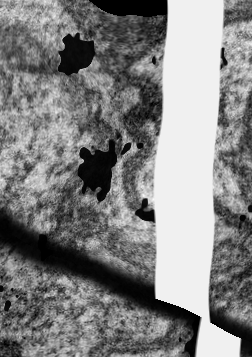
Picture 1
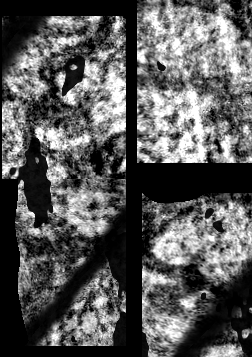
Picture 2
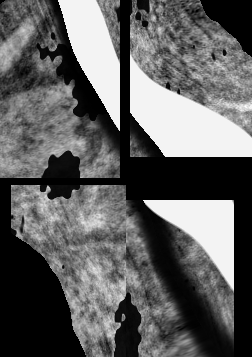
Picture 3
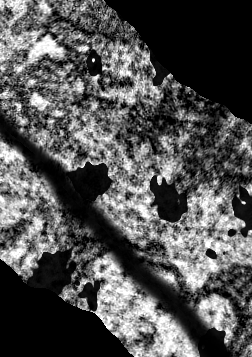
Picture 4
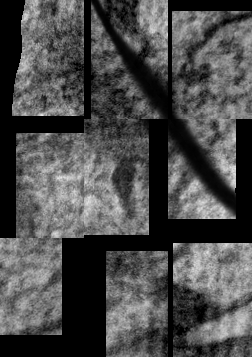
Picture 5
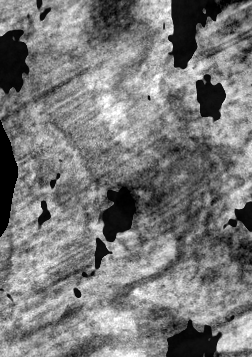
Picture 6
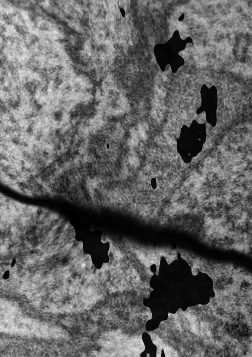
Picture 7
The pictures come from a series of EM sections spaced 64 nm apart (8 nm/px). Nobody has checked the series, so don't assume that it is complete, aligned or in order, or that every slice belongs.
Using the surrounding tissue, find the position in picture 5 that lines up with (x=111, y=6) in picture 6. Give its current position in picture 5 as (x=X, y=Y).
(x=113, y=5)

